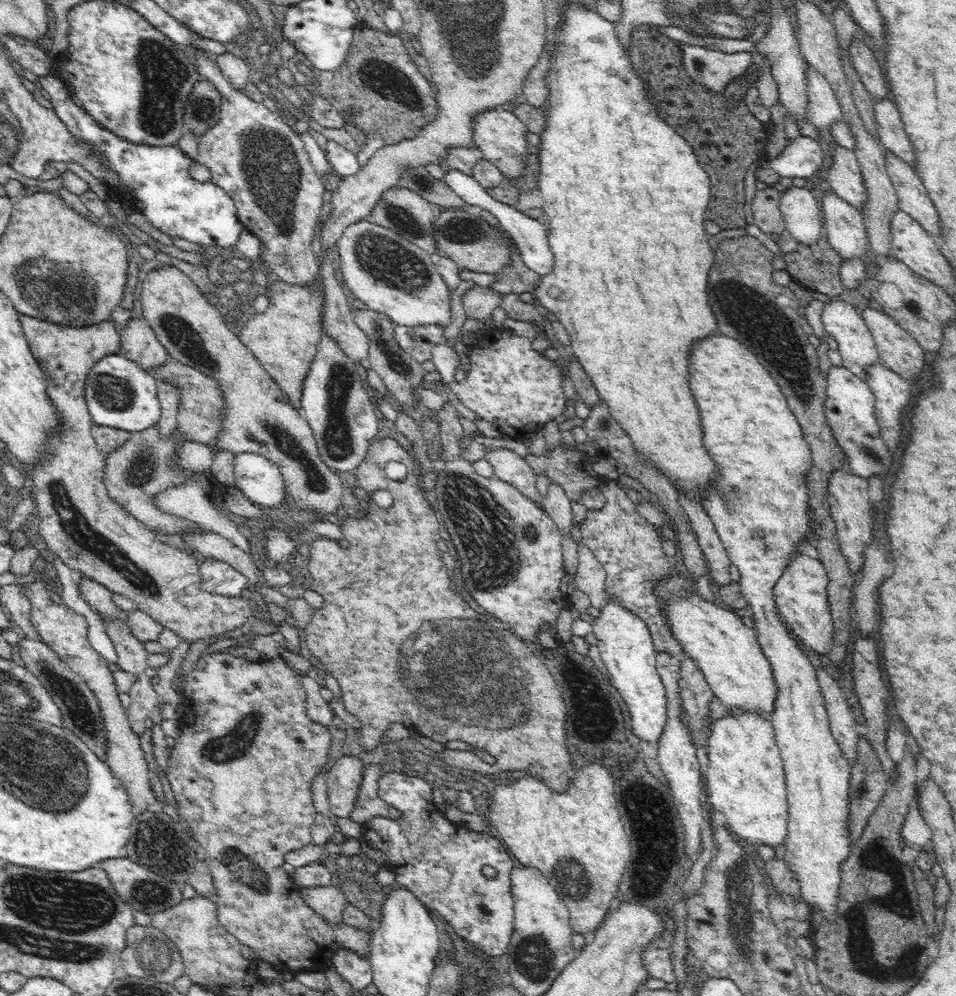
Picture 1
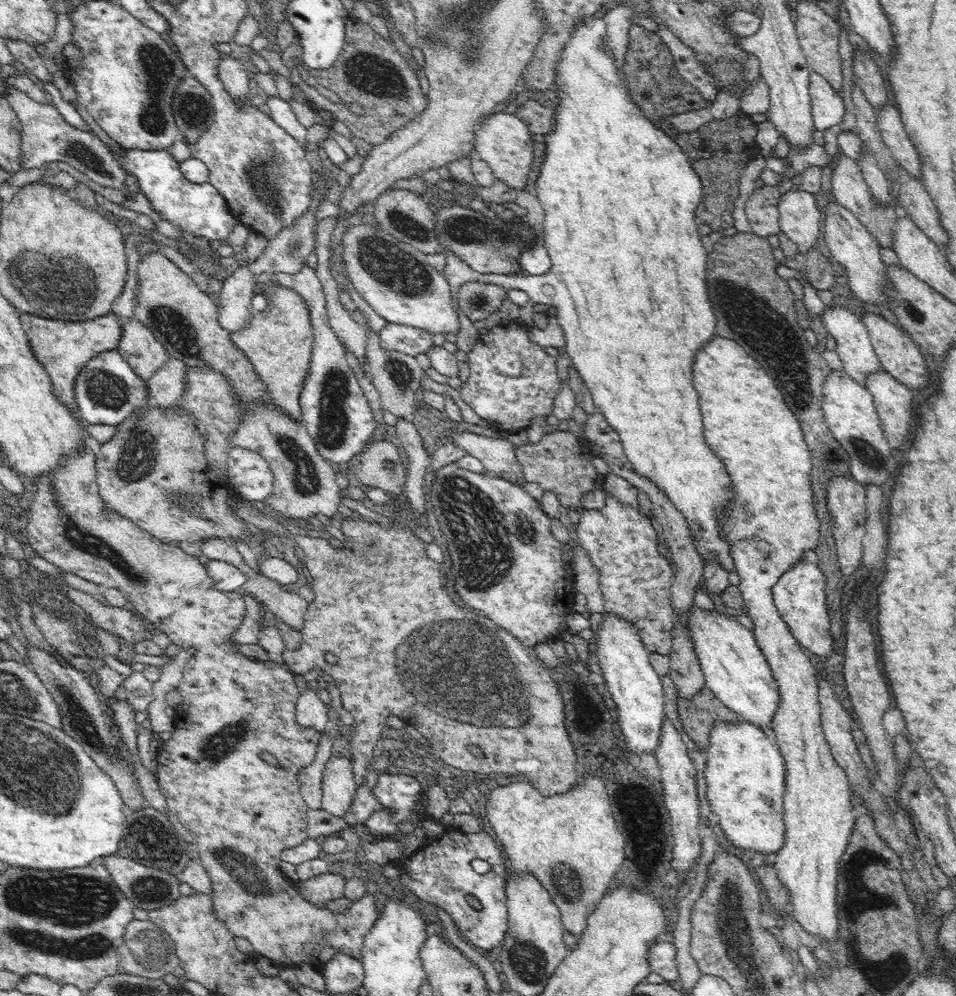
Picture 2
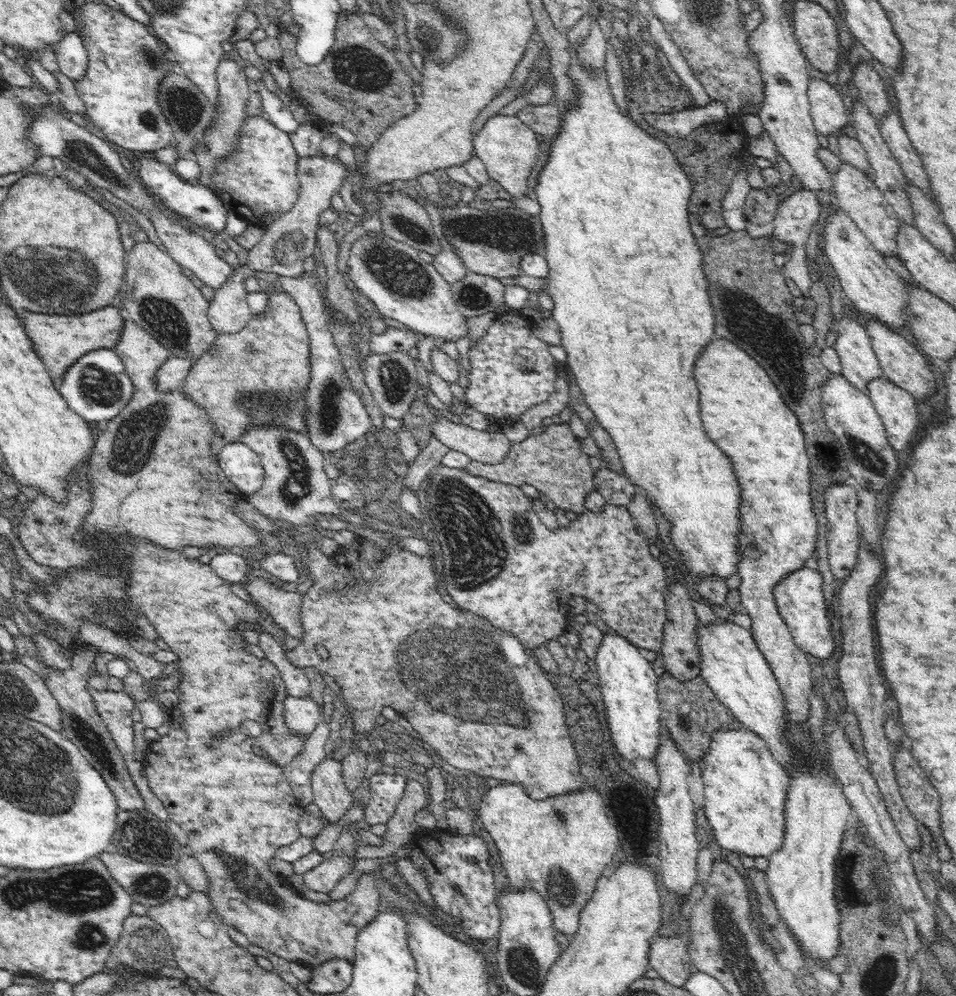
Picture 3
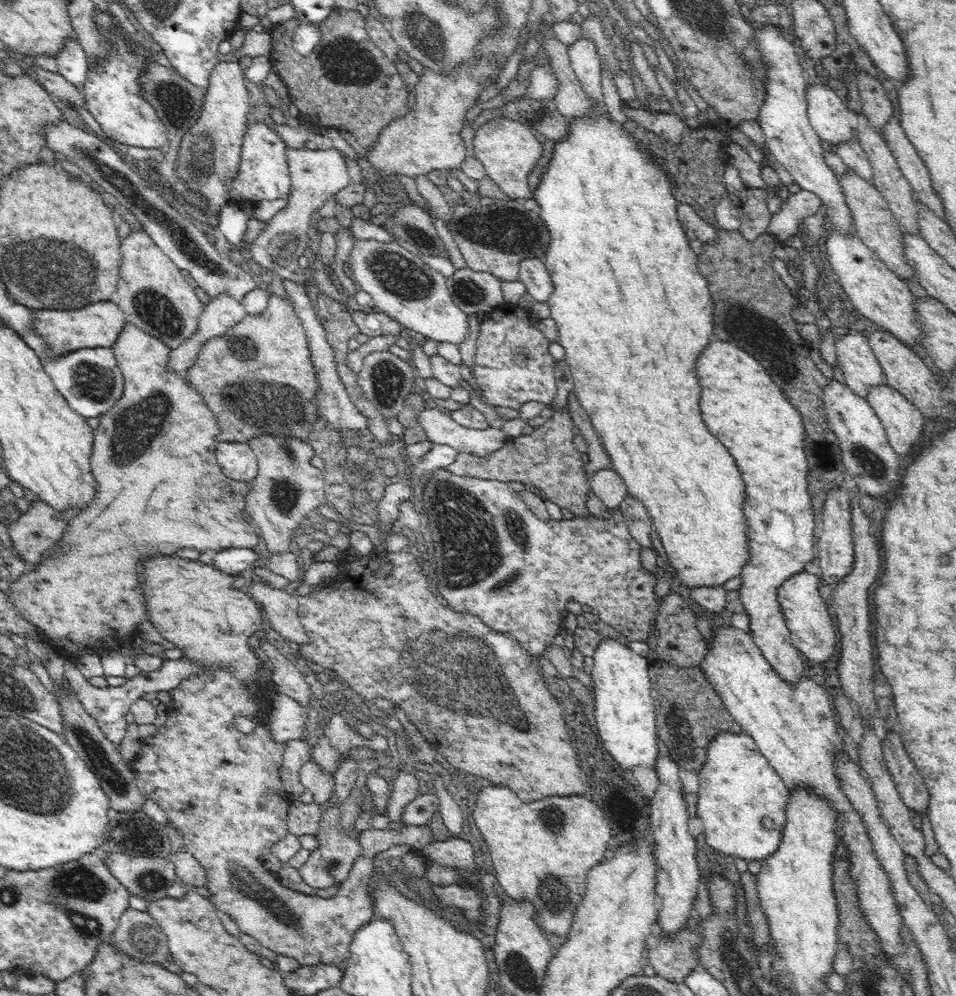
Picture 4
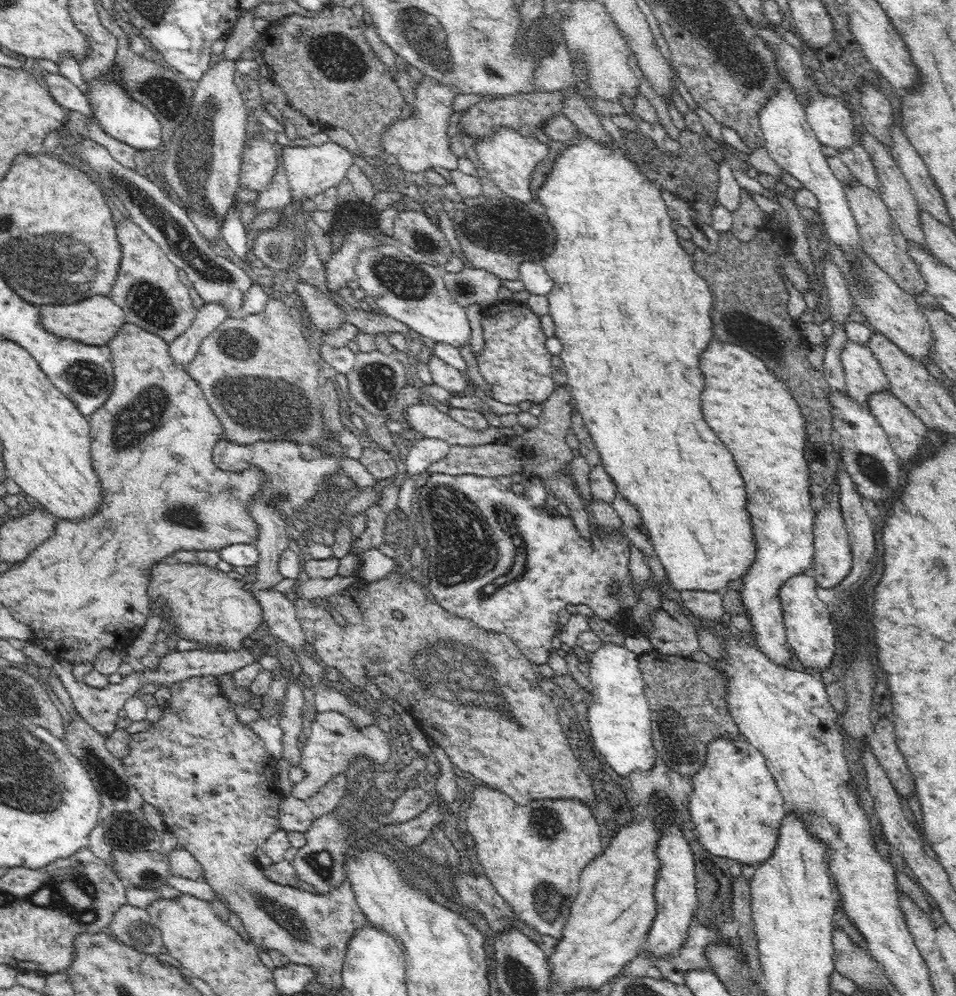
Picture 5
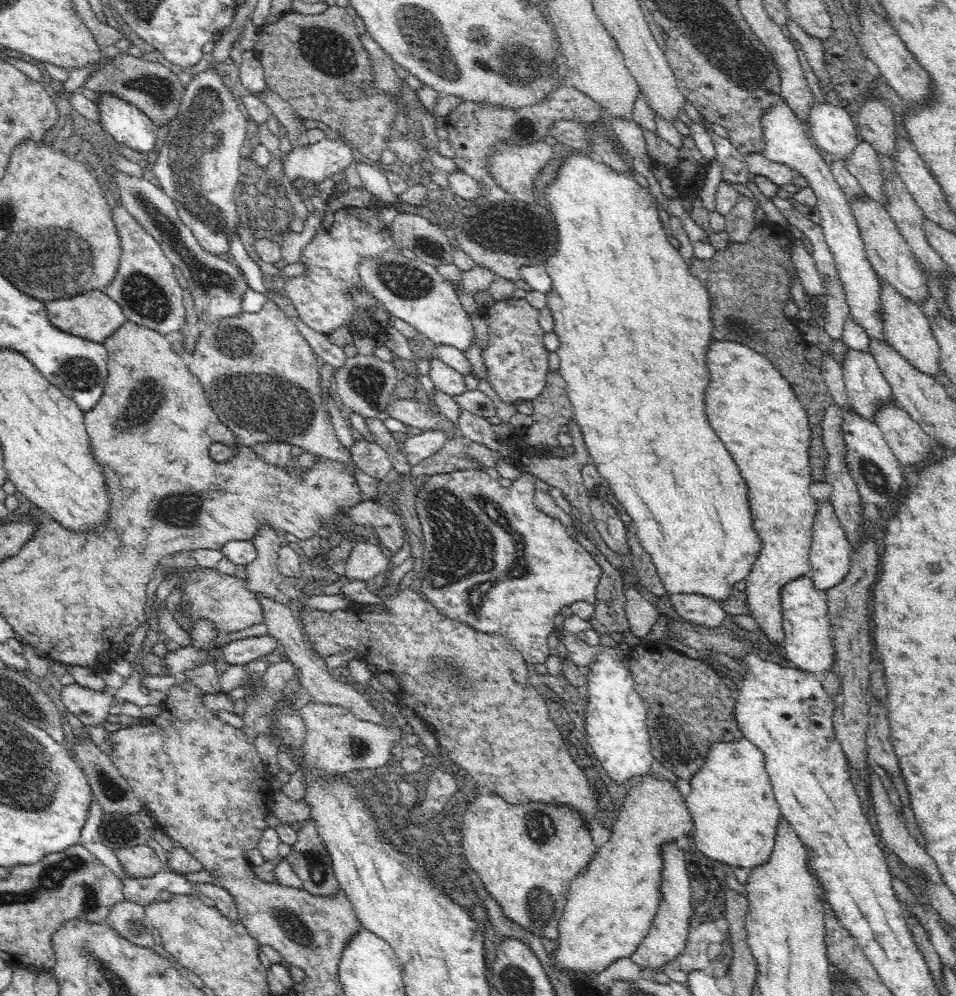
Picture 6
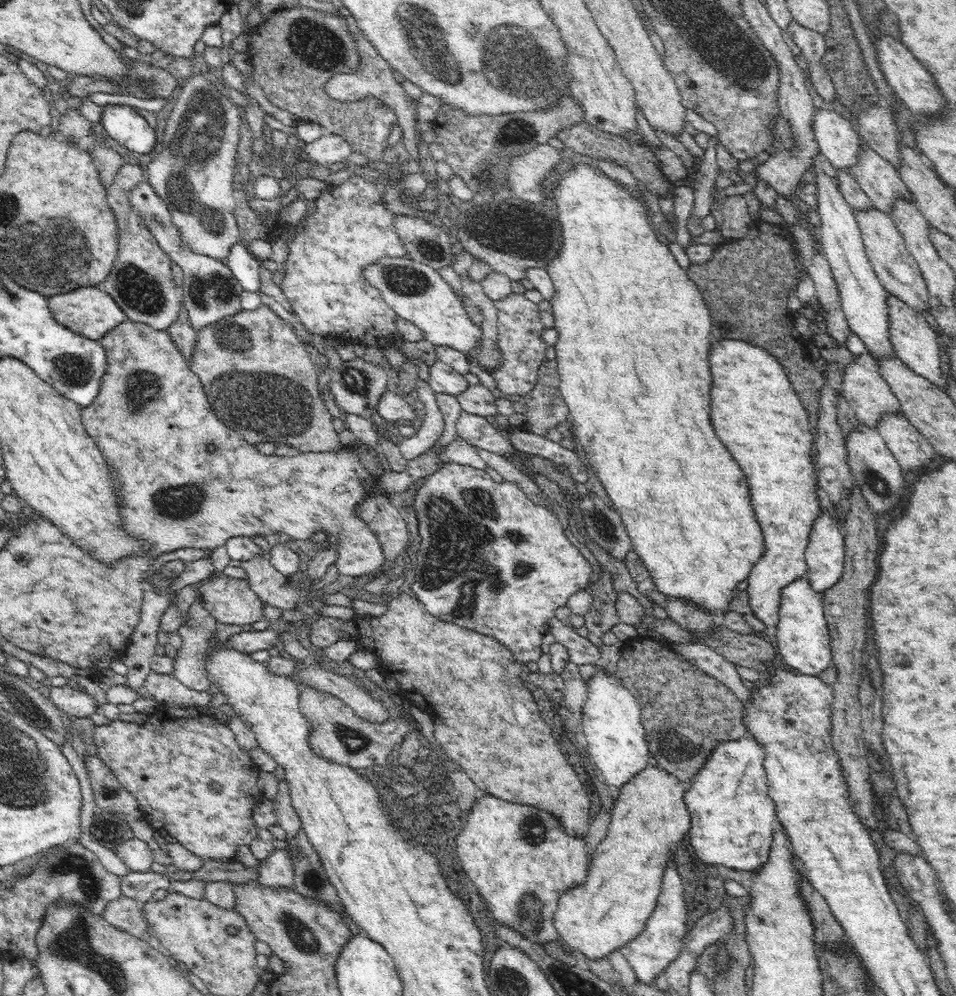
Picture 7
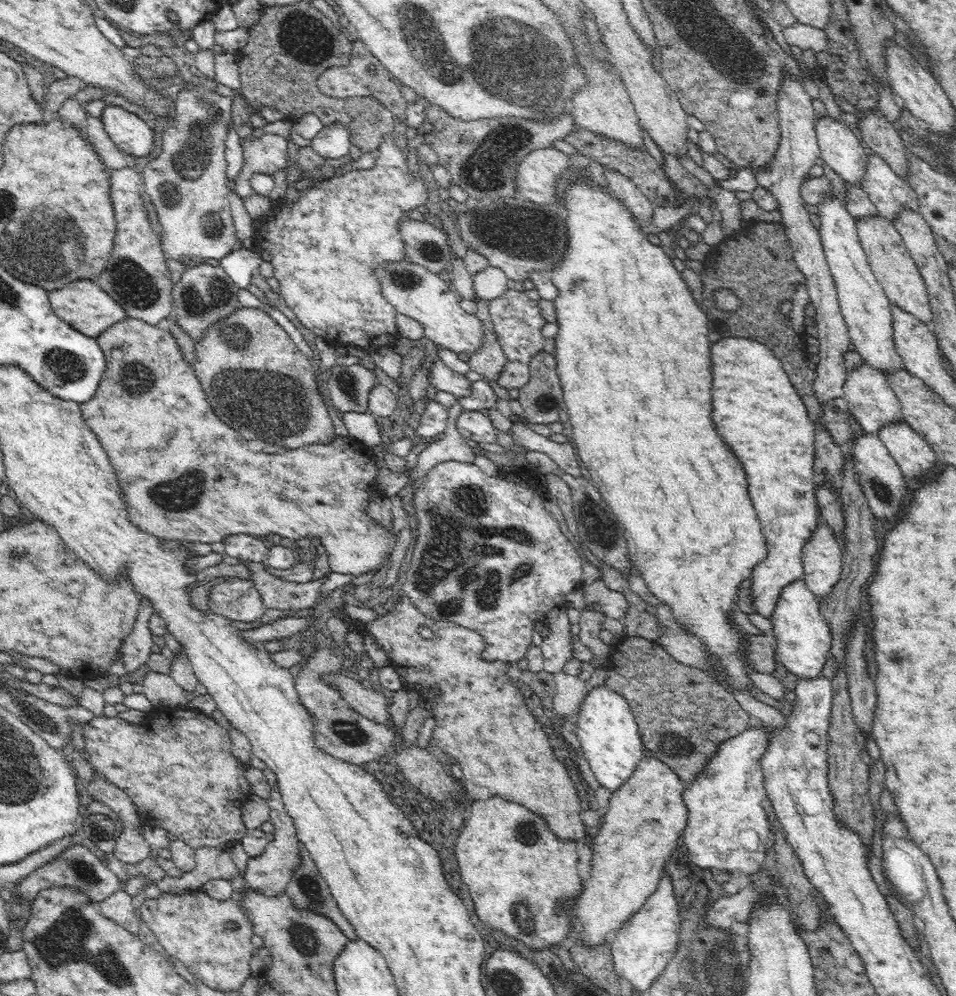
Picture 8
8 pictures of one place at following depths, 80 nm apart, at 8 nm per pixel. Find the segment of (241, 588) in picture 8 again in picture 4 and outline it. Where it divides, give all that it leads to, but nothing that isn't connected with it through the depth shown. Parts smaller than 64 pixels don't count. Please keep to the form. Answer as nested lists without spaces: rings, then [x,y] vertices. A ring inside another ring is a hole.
[[[155,555],[154,558],[150,558],[146,562],[142,562],[142,566],[138,568],[138,574],[141,576],[142,581],[142,597],[146,601],[146,612],[148,620],[152,621],[157,626],[160,634],[162,634],[164,640],[174,644],[173,648],[180,649],[182,659],[192,661],[194,665],[198,665],[202,672],[200,674],[192,674],[192,676],[184,679],[181,684],[171,691],[172,699],[168,705],[168,713],[166,714],[166,722],[162,722],[162,726],[158,726],[157,730],[154,730],[154,734],[146,734],[146,738],[138,738],[138,754],[134,754],[134,758],[130,758],[130,762],[126,762],[127,768],[130,769],[132,780],[134,784],[140,789],[140,792],[145,796],[146,800],[154,801],[162,810],[164,810],[167,820],[174,822],[174,826],[184,834],[184,842],[188,848],[188,852],[192,852],[194,858],[203,866],[205,875],[207,878],[207,890],[209,891],[209,897],[212,904],[218,911],[221,911],[228,917],[231,917],[232,921],[238,924],[240,931],[256,939],[258,944],[274,951],[277,955],[286,956],[286,958],[294,958],[294,961],[300,963],[300,965],[332,965],[334,967],[344,967],[346,961],[350,959],[350,946],[354,934],[363,928],[366,924],[369,924],[374,918],[374,901],[372,901],[372,884],[373,871],[371,862],[374,859],[367,859],[360,857],[356,864],[352,867],[351,873],[348,875],[346,881],[342,882],[340,886],[340,894],[334,896],[334,898],[323,898],[319,896],[306,896],[306,894],[300,894],[300,892],[294,892],[290,888],[284,886],[278,886],[278,875],[274,872],[266,869],[263,865],[262,856],[266,853],[270,853],[272,846],[274,846],[279,840],[285,839],[286,835],[290,834],[288,830],[287,814],[290,810],[291,797],[284,788],[278,769],[282,766],[283,756],[286,750],[286,742],[276,742],[269,732],[269,728],[265,726],[265,722],[271,710],[271,698],[278,694],[276,683],[273,682],[272,668],[267,666],[262,659],[256,657],[248,644],[248,638],[250,636],[238,636],[238,632],[234,632],[234,628],[230,626],[230,620],[232,622],[238,622],[238,618],[242,618],[244,610],[246,614],[250,614],[250,620],[254,616],[252,608],[254,608],[254,602],[248,598],[248,594],[244,592],[238,592],[232,588],[232,577],[222,573],[212,565],[202,564],[198,561],[181,559],[180,557],[173,555]],[[238,716],[245,716],[251,718],[257,722],[257,727],[253,734],[246,735],[241,731],[236,730],[234,727],[234,718]]]

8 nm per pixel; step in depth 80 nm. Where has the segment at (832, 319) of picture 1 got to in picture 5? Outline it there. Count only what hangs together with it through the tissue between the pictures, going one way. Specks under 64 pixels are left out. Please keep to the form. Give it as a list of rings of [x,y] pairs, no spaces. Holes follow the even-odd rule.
[[[848,338],[840,352],[845,372],[847,393],[866,408],[867,397],[872,392],[890,391],[890,381],[880,363],[866,344],[857,343]]]

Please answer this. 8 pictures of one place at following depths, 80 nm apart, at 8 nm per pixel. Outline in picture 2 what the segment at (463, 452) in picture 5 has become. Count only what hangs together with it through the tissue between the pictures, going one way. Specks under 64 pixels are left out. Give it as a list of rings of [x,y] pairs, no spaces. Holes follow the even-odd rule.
[[[552,432],[544,435],[536,446],[517,446],[515,448],[524,477],[528,483],[538,483],[546,491],[554,492],[563,506],[582,508],[581,499],[585,493],[601,487],[602,476],[592,465],[593,455],[582,446],[576,436],[570,432]]]

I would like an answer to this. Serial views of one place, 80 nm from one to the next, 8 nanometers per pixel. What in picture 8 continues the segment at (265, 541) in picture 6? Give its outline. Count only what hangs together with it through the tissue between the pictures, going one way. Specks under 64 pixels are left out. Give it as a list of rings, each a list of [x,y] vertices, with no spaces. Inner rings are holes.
[[[260,562],[246,563],[266,609],[304,610],[315,606],[316,597],[324,582],[314,579],[306,583],[293,584],[268,571],[268,566]]]

